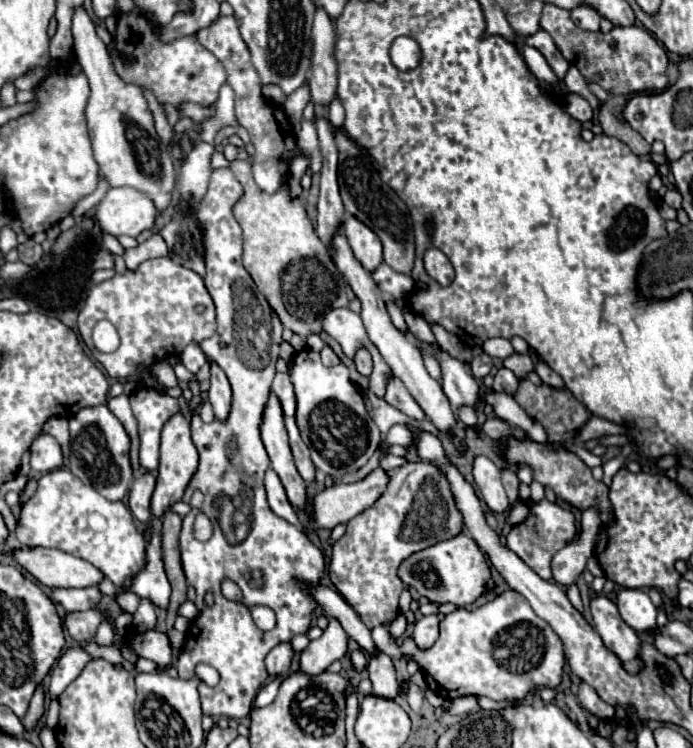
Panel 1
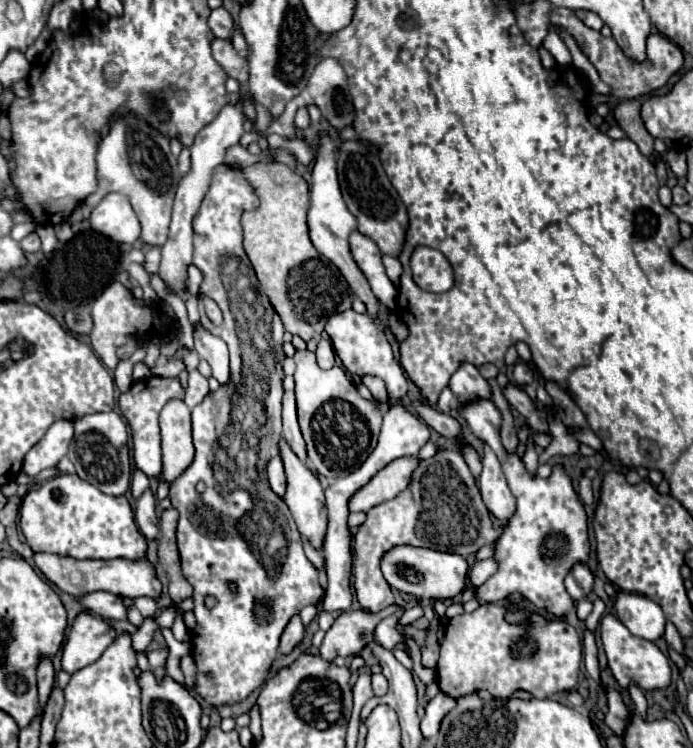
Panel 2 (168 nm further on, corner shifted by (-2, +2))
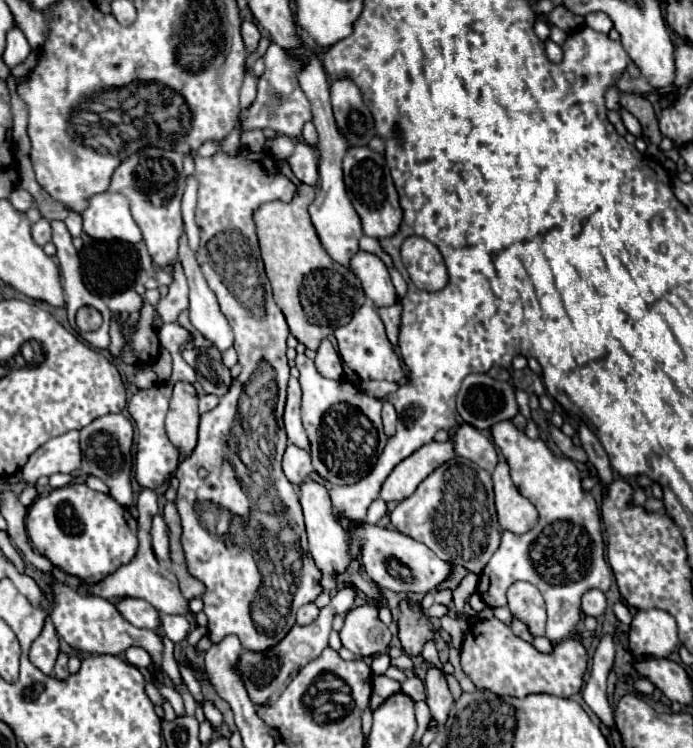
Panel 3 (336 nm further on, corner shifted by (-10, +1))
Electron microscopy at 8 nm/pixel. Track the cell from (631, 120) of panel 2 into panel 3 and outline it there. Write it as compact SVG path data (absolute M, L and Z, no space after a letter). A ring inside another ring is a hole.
M621 93L621 105L639 119L645 137L651 141L653 147L657 147L663 139L661 131L659 131L659 123L653 111L653 105L643 97L643 95L635 95L635 93Z

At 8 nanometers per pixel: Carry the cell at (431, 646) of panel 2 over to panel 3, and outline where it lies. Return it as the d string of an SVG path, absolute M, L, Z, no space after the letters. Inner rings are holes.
M435 667L429 669L427 679L425 679L425 689L427 689L427 705L431 709L431 723L429 727L435 731L441 731L441 727L447 721L447 715L451 707L455 705L455 699L447 687L447 681L443 673Z

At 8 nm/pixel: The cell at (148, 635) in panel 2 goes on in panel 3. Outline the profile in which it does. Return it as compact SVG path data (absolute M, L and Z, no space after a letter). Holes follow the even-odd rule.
M131 647L131 649L127 649L127 651L125 651L125 657L127 657L127 661L129 661L131 665L135 665L135 667L139 667L139 669L151 665L149 653L147 653L145 649L141 649L141 647Z

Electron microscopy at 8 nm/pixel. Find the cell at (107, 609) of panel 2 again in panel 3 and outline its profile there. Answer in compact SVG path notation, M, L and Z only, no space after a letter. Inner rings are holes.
M123 599L117 603L117 609L135 627L147 627L147 629L161 627L161 621L159 621L161 613L153 605L147 605L147 601L143 599Z

